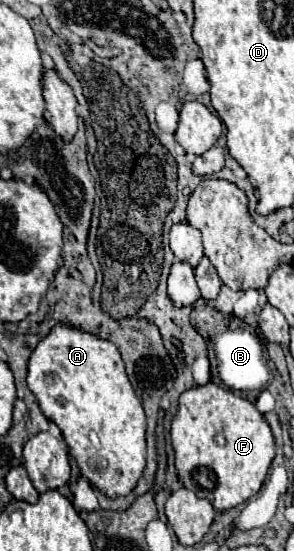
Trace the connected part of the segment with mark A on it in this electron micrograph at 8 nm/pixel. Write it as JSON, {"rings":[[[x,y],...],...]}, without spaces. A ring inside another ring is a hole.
{"rings":[[[61,321],[31,351],[27,385],[37,397],[43,415],[55,421],[61,429],[69,453],[75,457],[81,473],[89,479],[89,483],[109,497],[131,493],[145,469],[145,411],[127,379],[125,363],[117,347],[99,335]]]}

